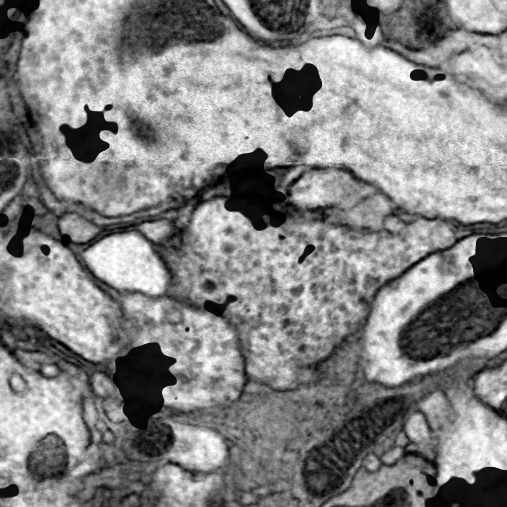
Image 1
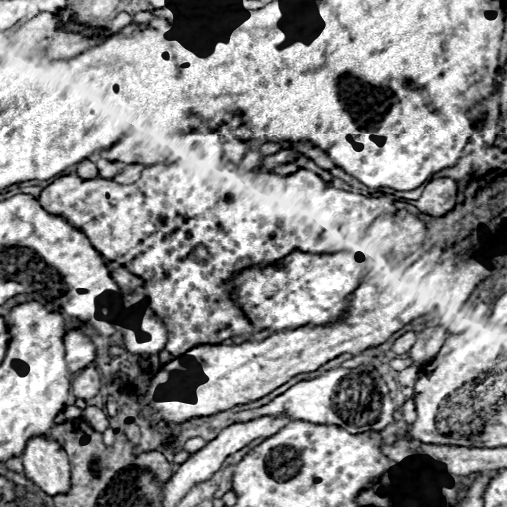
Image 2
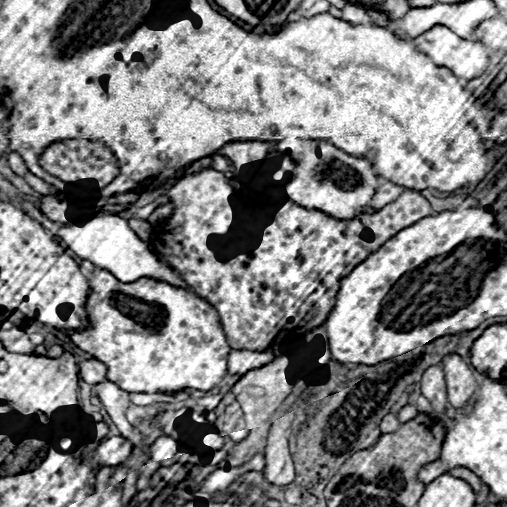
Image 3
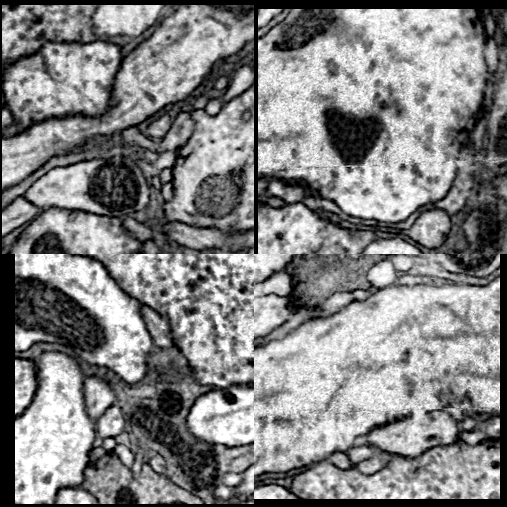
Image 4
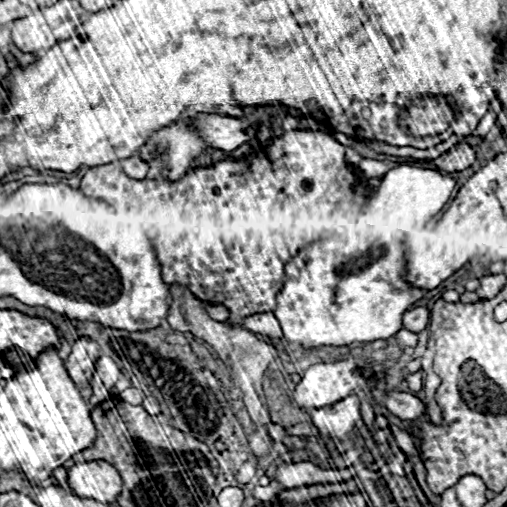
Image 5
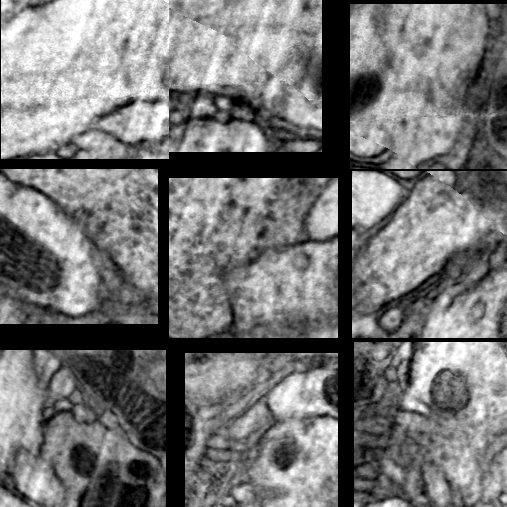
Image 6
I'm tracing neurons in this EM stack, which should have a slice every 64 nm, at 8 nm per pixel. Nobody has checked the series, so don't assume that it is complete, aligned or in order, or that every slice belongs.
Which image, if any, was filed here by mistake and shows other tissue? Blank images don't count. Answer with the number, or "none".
none

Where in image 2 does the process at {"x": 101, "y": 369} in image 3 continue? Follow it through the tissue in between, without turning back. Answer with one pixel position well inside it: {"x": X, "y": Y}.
{"x": 401, "y": 346}

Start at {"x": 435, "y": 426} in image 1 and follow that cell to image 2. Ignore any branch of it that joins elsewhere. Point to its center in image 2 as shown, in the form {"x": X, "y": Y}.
{"x": 80, "y": 349}

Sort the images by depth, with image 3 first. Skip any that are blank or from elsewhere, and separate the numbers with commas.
3, 5, 1, 6, 4, 2

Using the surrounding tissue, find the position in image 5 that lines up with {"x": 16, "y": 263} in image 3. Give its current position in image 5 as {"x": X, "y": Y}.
{"x": 501, "y": 214}

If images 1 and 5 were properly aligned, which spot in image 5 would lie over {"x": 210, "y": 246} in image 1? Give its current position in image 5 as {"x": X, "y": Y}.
{"x": 324, "y": 182}

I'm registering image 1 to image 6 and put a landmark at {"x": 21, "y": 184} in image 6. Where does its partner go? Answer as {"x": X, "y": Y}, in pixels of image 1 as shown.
{"x": 440, "y": 251}

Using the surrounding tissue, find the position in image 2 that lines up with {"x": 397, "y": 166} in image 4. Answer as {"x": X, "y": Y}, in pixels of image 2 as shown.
{"x": 409, "y": 136}

